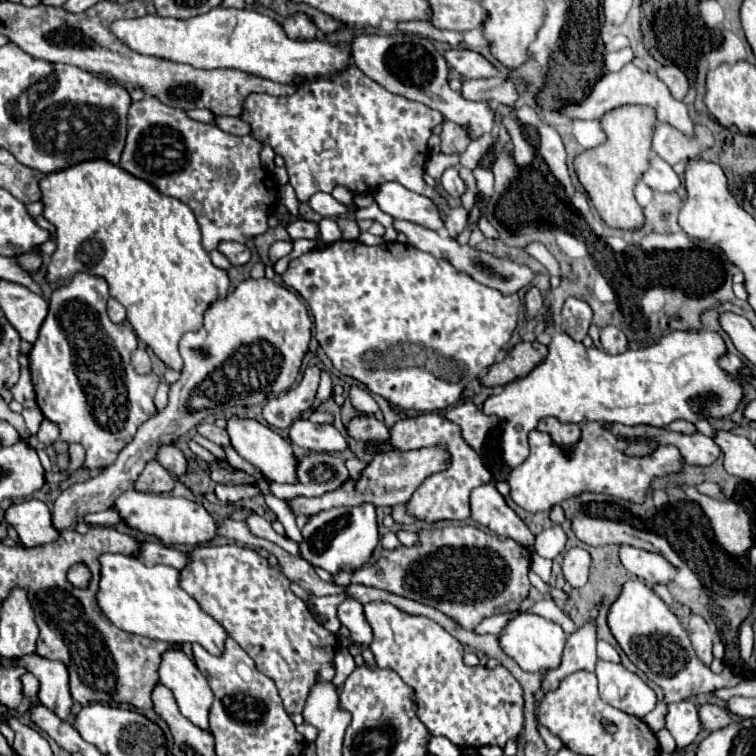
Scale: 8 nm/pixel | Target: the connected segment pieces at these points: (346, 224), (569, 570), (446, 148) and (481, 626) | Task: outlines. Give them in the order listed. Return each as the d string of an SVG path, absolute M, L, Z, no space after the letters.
M338 217L336 219L336 223L338 223L338 227L342 229L342 239L358 239L358 235L360 235L360 229L358 229L358 225L356 225L356 221L352 221L352 219L346 219L346 217Z
M574 547L564 555L564 563L562 563L562 573L566 577L566 581L572 587L584 587L588 581L588 569L590 569L590 553L586 549Z
M444 121L440 139L442 139L442 153L464 153L464 149L470 143L466 129L452 121Z
M512 613L510 615L494 615L494 617L486 617L486 619L482 619L478 625L476 625L476 629L474 629L474 633L478 633L478 635L484 635L484 633L500 633L500 629L508 623L508 619L512 617Z

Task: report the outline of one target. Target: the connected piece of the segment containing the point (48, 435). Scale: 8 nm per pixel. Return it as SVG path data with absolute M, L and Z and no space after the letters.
M42 421L42 425L40 425L40 431L38 431L38 439L42 441L42 443L46 443L46 445L52 445L52 443L56 443L58 441L58 437L60 437L60 433L58 433L58 425L54 425L52 421Z

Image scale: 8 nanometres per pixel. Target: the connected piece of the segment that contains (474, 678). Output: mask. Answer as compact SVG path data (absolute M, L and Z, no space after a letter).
M384 601L364 603L364 617L374 631L372 651L376 657L376 665L380 669L394 669L402 677L402 681L406 681L406 685L414 689L418 717L432 735L442 735L462 749L464 747L478 749L482 745L504 747L508 739L516 739L520 735L524 723L522 687L508 669L504 669L502 665L498 665L496 669L466 667L462 663L464 649L448 631L444 631L438 623L430 621L428 617L414 617L402 613L398 607L390 603Z

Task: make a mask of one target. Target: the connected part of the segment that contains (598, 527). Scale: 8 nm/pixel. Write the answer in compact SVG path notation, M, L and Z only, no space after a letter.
M580 512L570 519L570 527L574 535L584 541L586 545L632 545L640 547L652 553L658 553L666 557L676 569L682 567L682 559L672 551L668 541L664 537L658 537L655 533L648 533L646 530L636 529L622 521L612 521L606 518L592 518L584 512Z

